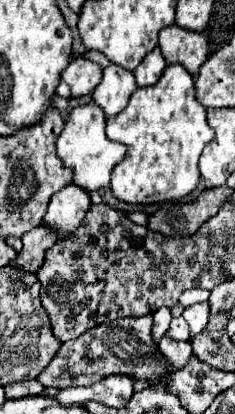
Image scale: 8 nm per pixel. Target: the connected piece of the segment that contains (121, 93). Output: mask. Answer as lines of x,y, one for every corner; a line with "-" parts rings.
111,64
103,70
103,80
93,92
93,102
103,110
105,118
111,118
127,106
133,92
135,92
133,72
117,64

